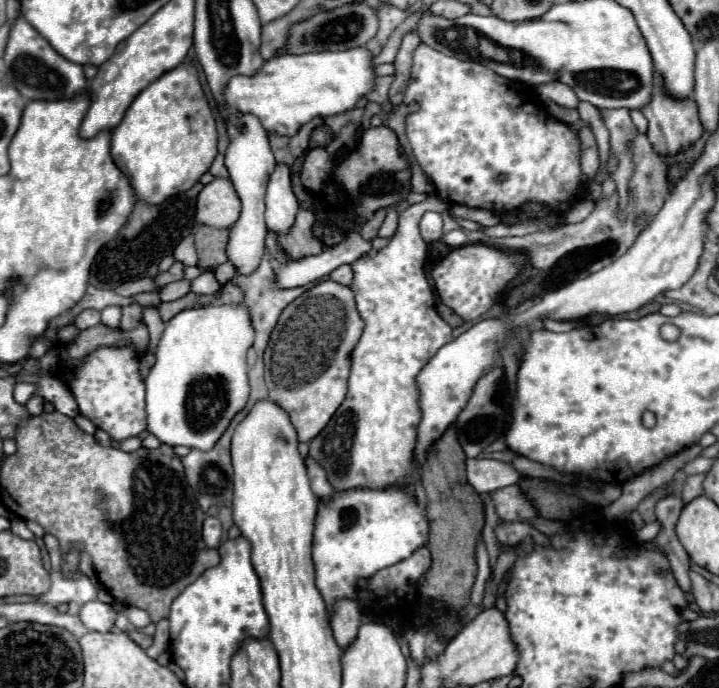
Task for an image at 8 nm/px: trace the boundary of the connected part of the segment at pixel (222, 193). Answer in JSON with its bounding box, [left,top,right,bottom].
[195,178,241,228]

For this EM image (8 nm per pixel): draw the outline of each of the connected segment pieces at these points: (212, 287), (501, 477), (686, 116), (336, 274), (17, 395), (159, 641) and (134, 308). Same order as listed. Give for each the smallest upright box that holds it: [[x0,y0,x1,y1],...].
[[191,270,221,294],[467,458,523,492],[643,74,703,156],[329,264,353,286],[14,382,36,405],[147,618,169,658],[121,304,143,330]]

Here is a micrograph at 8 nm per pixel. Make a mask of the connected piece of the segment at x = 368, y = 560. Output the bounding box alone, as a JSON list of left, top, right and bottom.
[307,458,429,608]

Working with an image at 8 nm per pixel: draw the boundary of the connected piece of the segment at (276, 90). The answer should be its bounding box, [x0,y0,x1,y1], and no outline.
[223,48,375,136]

